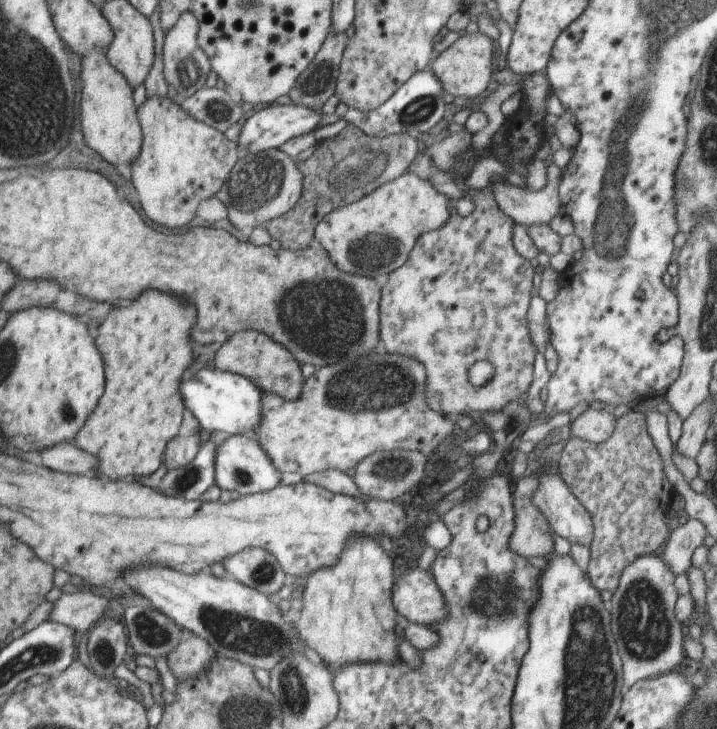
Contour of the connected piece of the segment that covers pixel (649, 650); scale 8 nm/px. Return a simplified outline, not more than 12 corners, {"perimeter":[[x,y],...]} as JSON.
{"perimeter":[[644,553],[611,600],[623,682],[684,658],[675,575]]}

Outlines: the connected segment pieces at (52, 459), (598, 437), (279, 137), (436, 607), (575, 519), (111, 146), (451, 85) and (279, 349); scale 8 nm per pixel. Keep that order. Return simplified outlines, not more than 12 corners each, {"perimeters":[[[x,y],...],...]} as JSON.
{"perimeters":[[[64,442],[42,452],[42,462],[60,472],[96,476],[98,458]],[[590,409],[568,434],[590,443],[609,440],[617,426],[612,410]],[[294,103],[246,120],[237,143],[248,154],[280,148],[330,119]],[[419,567],[396,580],[394,608],[435,627],[447,616],[433,573]],[[558,472],[533,497],[556,535],[590,548],[595,529]],[[96,48],[82,58],[86,140],[131,171],[145,129],[134,87]],[[466,34],[431,70],[454,97],[480,97],[492,74],[492,42]],[[256,330],[212,353],[216,369],[288,401],[304,394],[287,348]]]}

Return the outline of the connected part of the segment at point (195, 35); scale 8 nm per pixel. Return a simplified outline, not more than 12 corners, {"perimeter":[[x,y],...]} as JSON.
{"perimeter":[[191,9],[166,37],[165,75],[180,99],[208,82],[210,60]]}

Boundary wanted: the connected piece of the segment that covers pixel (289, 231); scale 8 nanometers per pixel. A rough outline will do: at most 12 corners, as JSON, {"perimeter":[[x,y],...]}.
{"perimeter":[[348,124],[299,162],[298,204],[266,222],[304,250],[317,224],[410,173],[422,140]]}

